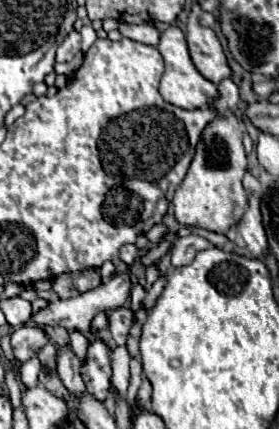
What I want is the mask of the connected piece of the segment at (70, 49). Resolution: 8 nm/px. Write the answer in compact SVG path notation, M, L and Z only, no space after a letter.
M71 31L57 49L57 63L71 61L79 49L81 49L81 35L77 31Z

